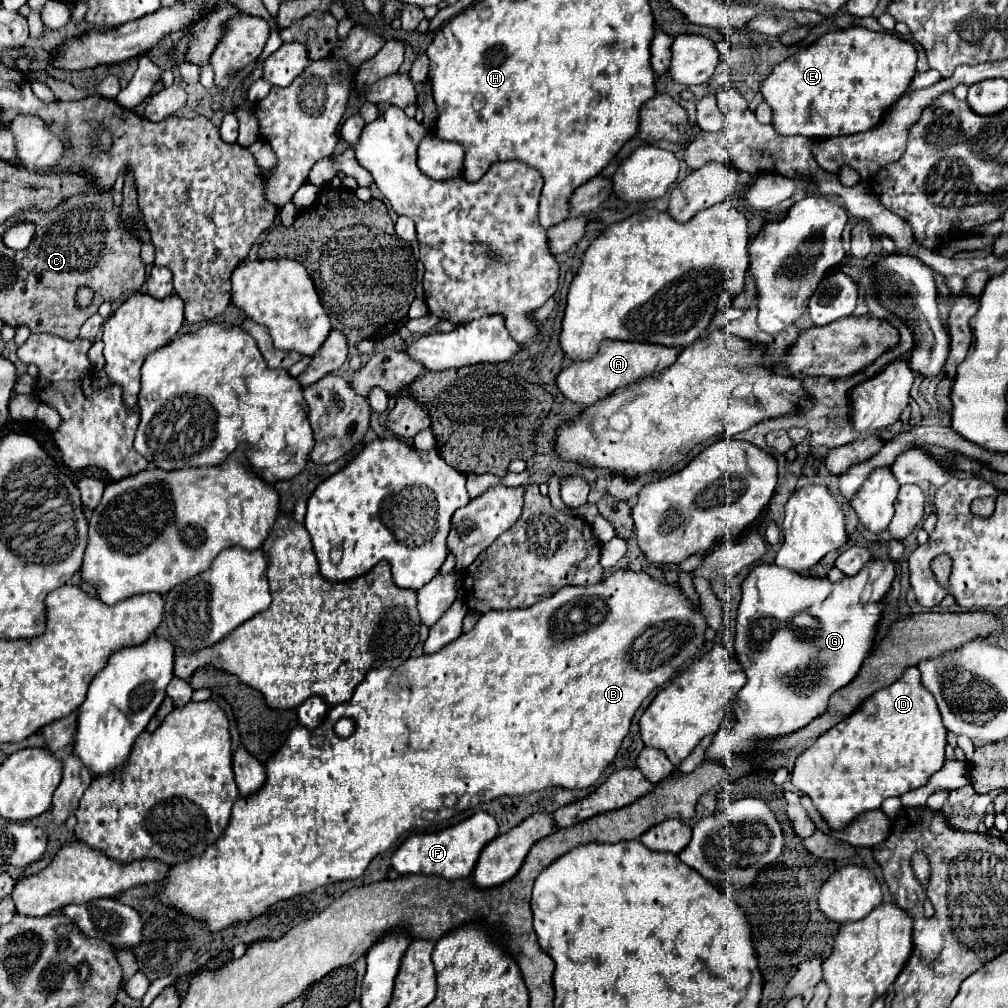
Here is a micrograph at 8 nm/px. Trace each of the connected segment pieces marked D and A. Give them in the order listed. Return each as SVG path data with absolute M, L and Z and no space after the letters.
M916 666L908 668L900 680L884 690L874 692L866 698L856 712L846 716L840 724L822 734L812 746L808 746L794 764L792 784L802 794L810 796L822 818L832 830L846 828L856 816L868 810L876 810L890 796L902 796L914 788L926 784L926 780L944 766L946 754L946 734L936 700L920 680L920 670Z
M604 340L598 348L598 352L584 362L572 362L568 368L564 368L556 384L560 392L582 406L590 406L596 400L604 398L606 394L612 394L616 388L630 386L636 380L642 380L644 376L650 376L652 372L658 372L658 364L674 364L680 348L666 348L658 344L642 344L642 342L614 342L614 340Z

